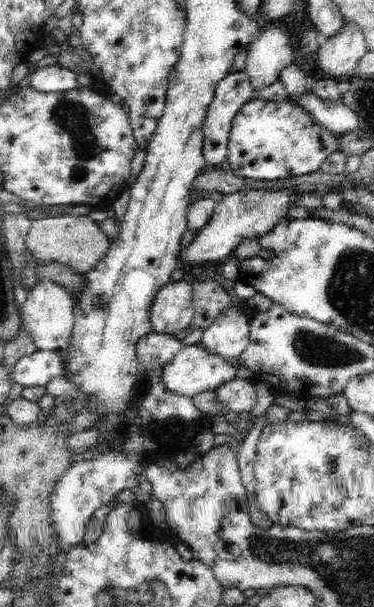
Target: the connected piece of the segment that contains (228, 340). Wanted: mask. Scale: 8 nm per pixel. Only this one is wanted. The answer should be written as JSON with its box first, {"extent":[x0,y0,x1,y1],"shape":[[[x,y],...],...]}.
{"extent":[199,305,250,366],"shape":[[[234,305],[226,307],[222,312],[214,319],[213,323],[210,323],[203,331],[203,336],[199,342],[206,350],[210,350],[210,353],[220,355],[220,357],[226,358],[226,361],[230,361],[233,366],[237,366],[239,356],[246,350],[249,345],[250,336],[250,320],[239,311]]]}

